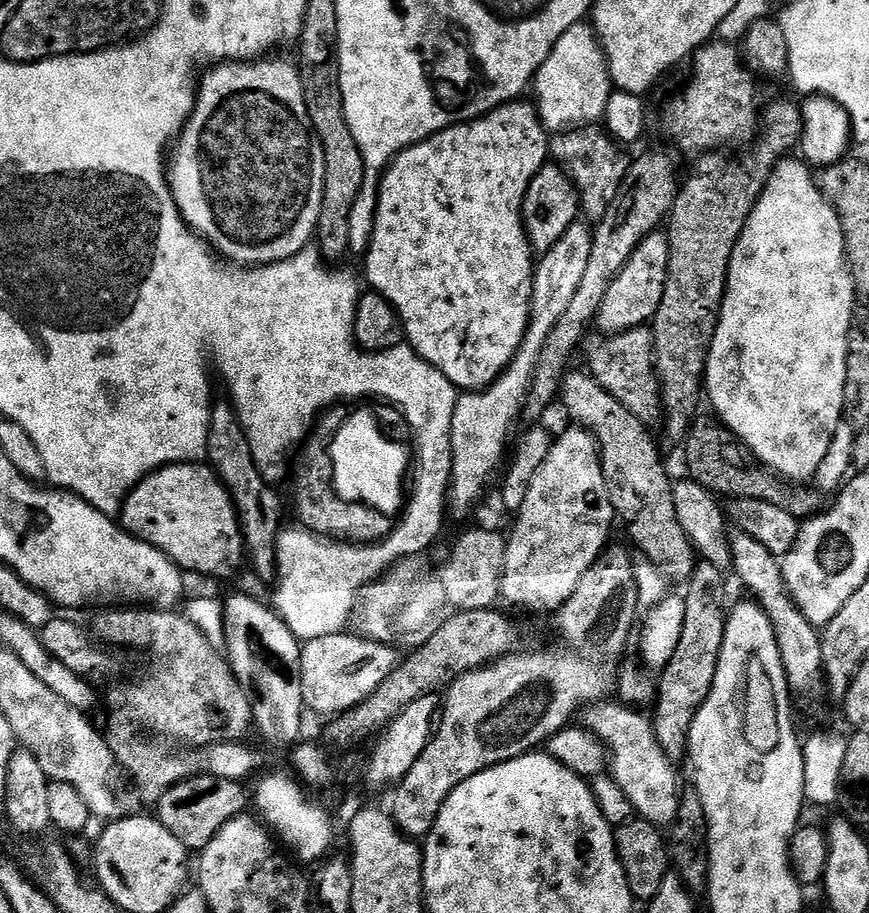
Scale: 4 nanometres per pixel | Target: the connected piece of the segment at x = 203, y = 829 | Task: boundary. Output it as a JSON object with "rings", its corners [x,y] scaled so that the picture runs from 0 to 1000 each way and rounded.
{"rings":[[[227,848],[205,857],[191,870],[186,870],[178,882],[178,893],[217,931],[234,931],[239,923],[269,896],[282,893],[288,885],[288,867],[275,854],[261,854],[241,848]]]}

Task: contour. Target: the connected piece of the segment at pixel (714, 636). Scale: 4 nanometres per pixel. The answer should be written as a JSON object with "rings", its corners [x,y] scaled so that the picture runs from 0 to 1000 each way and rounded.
{"rings":[[[814,616],[802,617],[796,634],[789,640],[792,648],[786,650],[789,681],[785,683],[785,699],[780,703],[780,712],[776,712],[776,721],[771,721],[757,745],[753,796],[762,821],[776,835],[783,835],[783,831],[792,828],[792,805],[796,792],[822,751],[822,740],[831,716],[831,699],[835,694],[838,680],[833,666],[838,657],[838,640],[833,631],[834,623]]]}

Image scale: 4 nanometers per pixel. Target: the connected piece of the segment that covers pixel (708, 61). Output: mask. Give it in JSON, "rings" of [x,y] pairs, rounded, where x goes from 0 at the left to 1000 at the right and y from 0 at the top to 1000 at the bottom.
{"rings":[[[816,46],[800,57],[795,70],[801,78],[801,88],[794,89],[788,94],[787,102],[770,112],[769,119],[764,123],[765,147],[785,165],[793,166],[796,173],[804,173],[811,166],[825,165],[833,160],[829,158],[864,159],[871,152],[872,141],[877,136],[877,113],[875,114],[875,96],[870,93],[871,84],[857,69],[853,54],[842,46]]]}

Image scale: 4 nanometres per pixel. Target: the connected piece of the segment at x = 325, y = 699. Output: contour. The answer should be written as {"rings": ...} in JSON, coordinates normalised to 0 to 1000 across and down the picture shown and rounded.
{"rings":[[[390,692],[375,699],[361,699],[349,706],[345,733],[348,734],[350,747],[350,770],[356,777],[369,780],[376,786],[386,785],[394,780],[400,780],[407,773],[412,773],[426,760],[434,758],[440,749],[450,743],[451,737],[458,731],[457,711],[448,705],[436,705],[429,701],[420,701],[413,694],[400,697],[396,692]]]}

